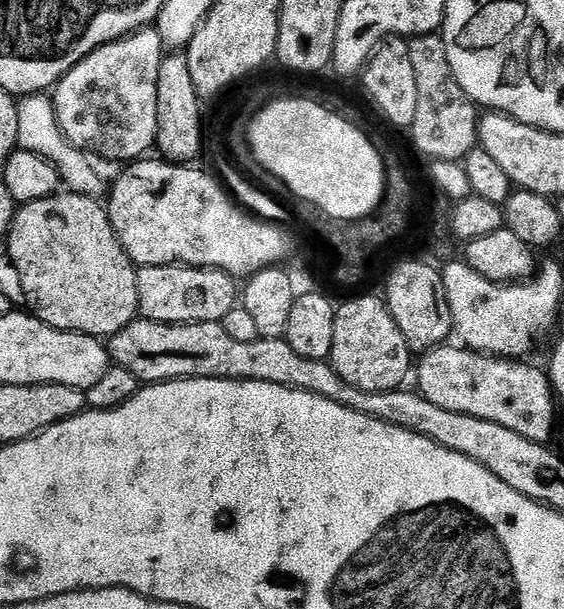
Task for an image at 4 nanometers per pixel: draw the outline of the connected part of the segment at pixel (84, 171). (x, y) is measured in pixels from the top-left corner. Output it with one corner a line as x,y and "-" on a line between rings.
46,94
29,95
19,103
17,133
19,134
19,147
29,153
37,153
42,159
48,159
57,169
62,186
68,192
84,195
90,199
102,200
104,198
103,179
99,176
98,169
91,164
92,156
74,147
61,133
57,125
54,102

